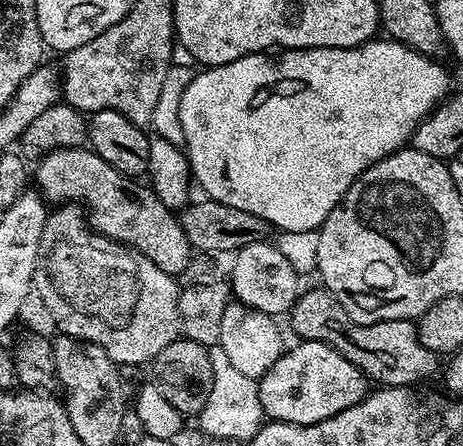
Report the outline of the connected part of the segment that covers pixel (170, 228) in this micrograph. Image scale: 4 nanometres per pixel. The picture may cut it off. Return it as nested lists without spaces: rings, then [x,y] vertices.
[[[85,147],[59,149],[42,155],[36,167],[36,190],[50,204],[70,202],[84,205],[91,212],[92,226],[100,234],[143,252],[155,261],[155,265],[159,265],[159,269],[163,269],[163,273],[181,277],[188,269],[191,248],[187,233],[183,233],[180,218],[167,205],[163,205],[163,201],[159,201],[152,186],[119,173],[119,169],[107,165],[103,157]]]

